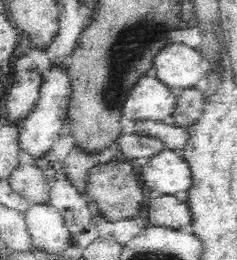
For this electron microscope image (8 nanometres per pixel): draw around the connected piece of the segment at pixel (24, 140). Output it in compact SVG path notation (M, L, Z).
M67 65L50 67L42 72L44 77L41 84L40 96L31 113L24 119L24 123L17 125L17 143L19 151L27 153L33 157L33 163L38 159L42 160L51 147L59 141L59 131L63 127L63 121L67 117L67 107L71 97L71 86L69 86L69 76L67 76Z

